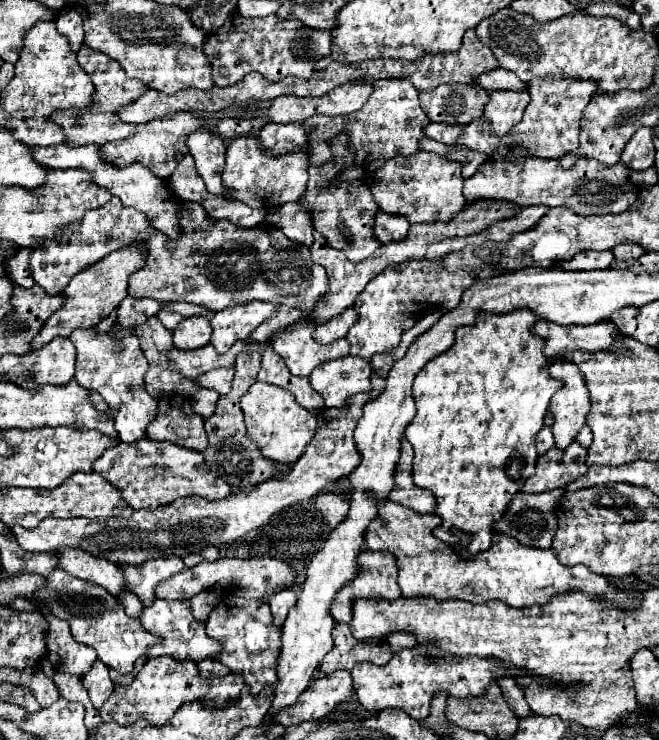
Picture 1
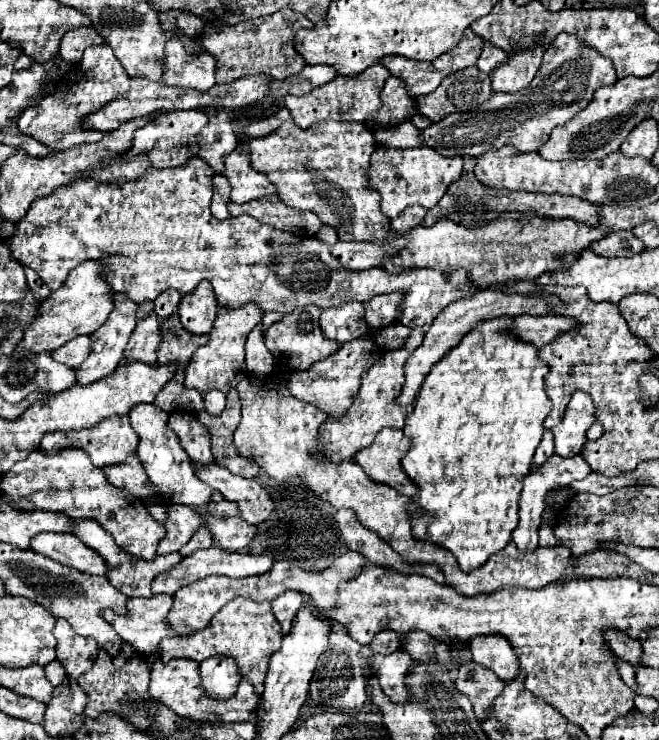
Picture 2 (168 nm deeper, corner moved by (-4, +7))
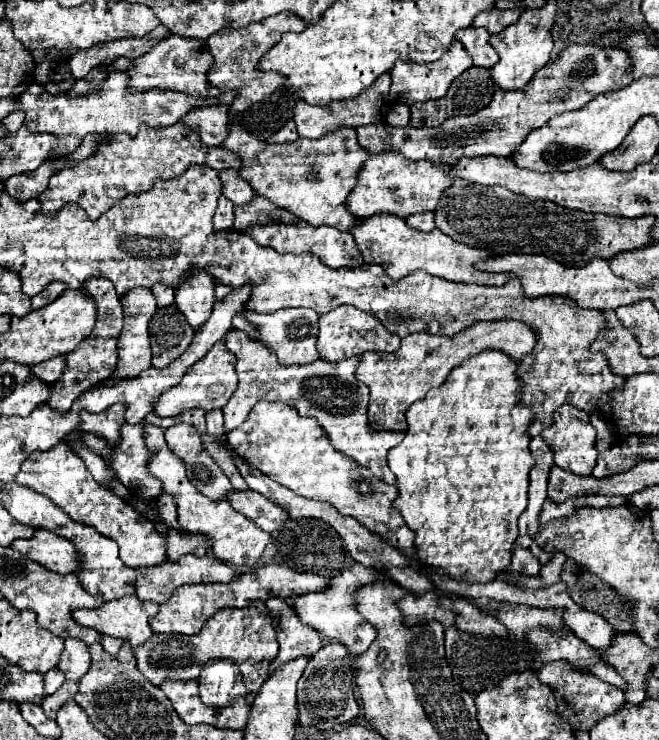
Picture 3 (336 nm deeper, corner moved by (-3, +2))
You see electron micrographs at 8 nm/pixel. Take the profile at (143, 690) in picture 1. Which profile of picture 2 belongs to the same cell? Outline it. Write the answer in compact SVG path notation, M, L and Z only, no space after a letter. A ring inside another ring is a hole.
M155 658L151 664L151 682L149 682L149 696L161 704L173 710L181 718L191 718L195 722L247 722L251 712L257 708L259 696L255 694L253 686L249 682L241 682L233 698L229 700L215 700L205 694L205 688L201 686L199 676L199 664L189 658L173 658L169 662L163 662L161 658Z

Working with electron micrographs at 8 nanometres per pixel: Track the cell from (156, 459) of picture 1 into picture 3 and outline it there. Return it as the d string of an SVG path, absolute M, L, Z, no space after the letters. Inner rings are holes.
M232 491L228 495L228 503L238 509L238 513L246 515L254 521L262 531L276 531L284 521L288 521L288 511L268 501L264 495L254 491Z

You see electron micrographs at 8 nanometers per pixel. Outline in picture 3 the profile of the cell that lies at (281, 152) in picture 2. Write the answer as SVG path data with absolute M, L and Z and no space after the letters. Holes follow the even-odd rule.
M230 125L228 135L220 147L230 149L242 157L240 177L246 179L258 195L268 197L272 203L294 213L298 219L314 227L330 225L340 231L348 231L354 227L354 223L358 223L358 219L346 211L344 201L358 181L358 167L362 167L370 155L358 147L354 129L336 129L316 141L300 137L292 143L280 145L260 141L240 125Z

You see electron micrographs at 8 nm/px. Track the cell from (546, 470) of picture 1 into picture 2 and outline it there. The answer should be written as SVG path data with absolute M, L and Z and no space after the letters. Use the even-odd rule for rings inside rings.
M553 454L545 464L537 466L535 470L531 470L525 476L521 498L519 498L519 526L513 530L513 542L519 546L519 550L531 552L531 550L537 548L537 528L541 524L541 514L545 510L547 490L553 490L553 488L559 488L559 486L569 486L571 482L585 478L589 472L591 472L591 468L581 458L581 454L575 454L571 458L561 458L561 456Z

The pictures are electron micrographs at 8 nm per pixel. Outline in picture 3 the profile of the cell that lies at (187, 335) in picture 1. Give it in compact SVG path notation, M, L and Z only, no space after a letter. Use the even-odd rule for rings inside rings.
M196 271L194 275L186 275L186 279L176 287L174 303L196 329L210 317L216 301L214 297L214 279L206 275L206 271Z

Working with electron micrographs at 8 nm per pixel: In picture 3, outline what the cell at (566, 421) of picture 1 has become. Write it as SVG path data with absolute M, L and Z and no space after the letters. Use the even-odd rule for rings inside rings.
M562 405L562 407L558 407L554 411L554 423L552 423L552 427L544 429L540 433L540 437L552 449L552 453L554 453L554 465L558 465L564 471L576 473L576 475L586 475L586 477L592 475L598 451L594 447L594 443L596 443L596 429L592 427L588 413L584 413L578 407Z

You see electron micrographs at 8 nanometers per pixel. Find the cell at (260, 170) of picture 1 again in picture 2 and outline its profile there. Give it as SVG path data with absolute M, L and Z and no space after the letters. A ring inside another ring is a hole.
M239 142L237 148L223 158L225 162L225 178L231 184L231 202L243 204L261 196L277 194L277 186L267 178L251 168L249 160L249 144Z

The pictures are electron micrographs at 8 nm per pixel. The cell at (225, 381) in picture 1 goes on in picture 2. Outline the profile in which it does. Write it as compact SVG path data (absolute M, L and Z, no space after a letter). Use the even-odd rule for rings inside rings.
M247 302L239 308L221 306L219 312L217 312L215 326L209 334L209 338L211 338L209 344L195 350L191 366L187 366L187 370L185 370L185 386L187 388L197 388L201 392L217 388L225 394L231 388L235 388L247 376L247 370L245 370L245 340L247 340L247 334L261 320L263 320L263 310L255 302Z

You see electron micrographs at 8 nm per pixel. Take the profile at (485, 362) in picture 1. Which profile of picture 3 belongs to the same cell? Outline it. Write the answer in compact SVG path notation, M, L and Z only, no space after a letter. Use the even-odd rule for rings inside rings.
M484 351L468 359L440 387L430 389L424 399L406 411L406 437L388 455L390 471L396 475L400 489L394 507L416 533L416 557L422 565L456 581L490 583L508 569L518 537L516 523L528 505L528 471L534 457L528 451L526 429L532 409L516 401L520 391L516 367L516 361L500 351Z

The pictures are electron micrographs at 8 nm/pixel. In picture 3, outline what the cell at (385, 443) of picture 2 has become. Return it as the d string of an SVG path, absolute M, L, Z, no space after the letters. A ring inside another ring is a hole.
M232 329L222 341L226 349L236 355L236 373L240 379L238 389L222 407L226 431L236 429L258 401L282 401L292 405L302 417L314 417L338 451L356 459L358 463L362 463L362 467L374 471L374 475L378 475L384 483L396 483L392 471L388 469L386 453L390 451L390 447L398 445L404 439L404 433L376 431L370 425L368 387L354 377L358 357L342 359L338 363L326 363L324 359L318 359L314 363L286 367L276 361L276 355L270 349L250 339L244 331Z

